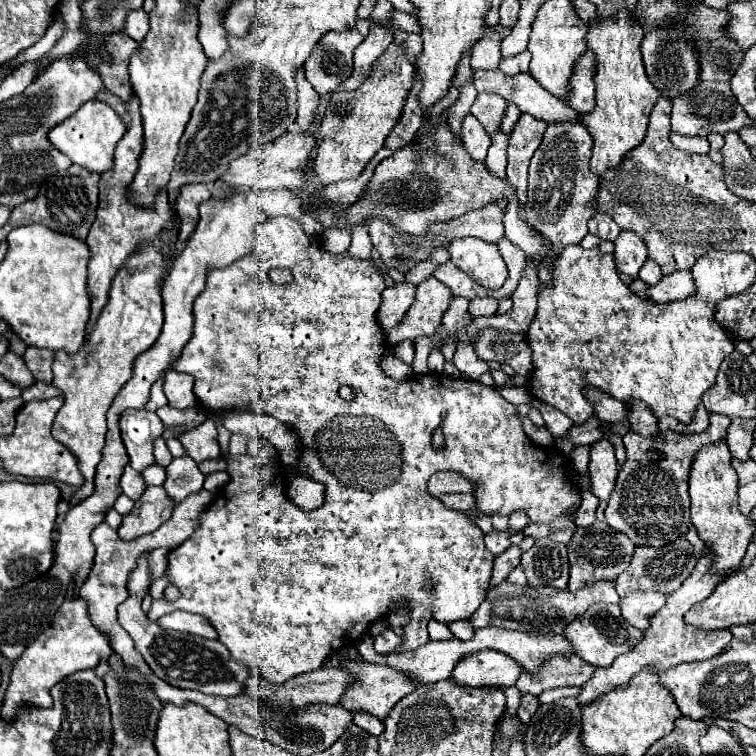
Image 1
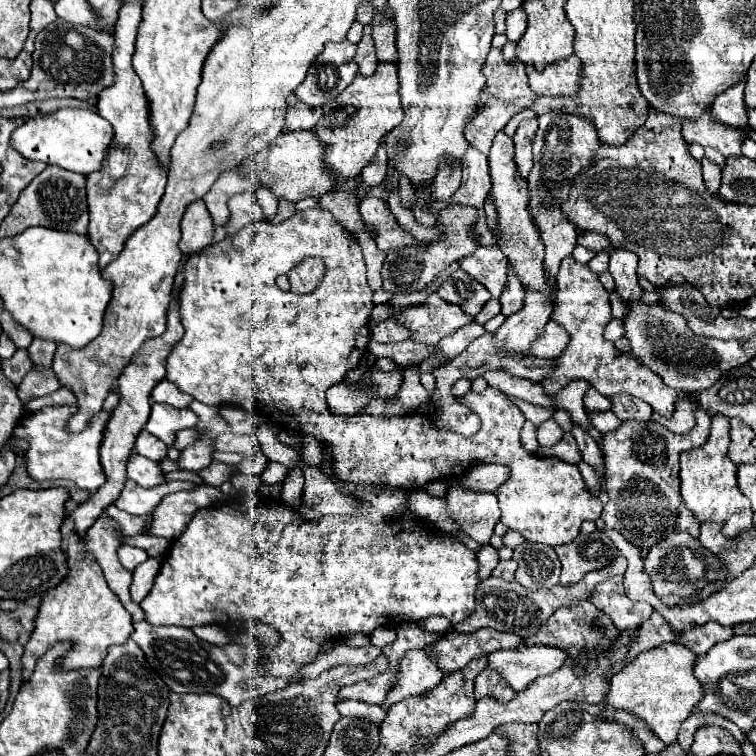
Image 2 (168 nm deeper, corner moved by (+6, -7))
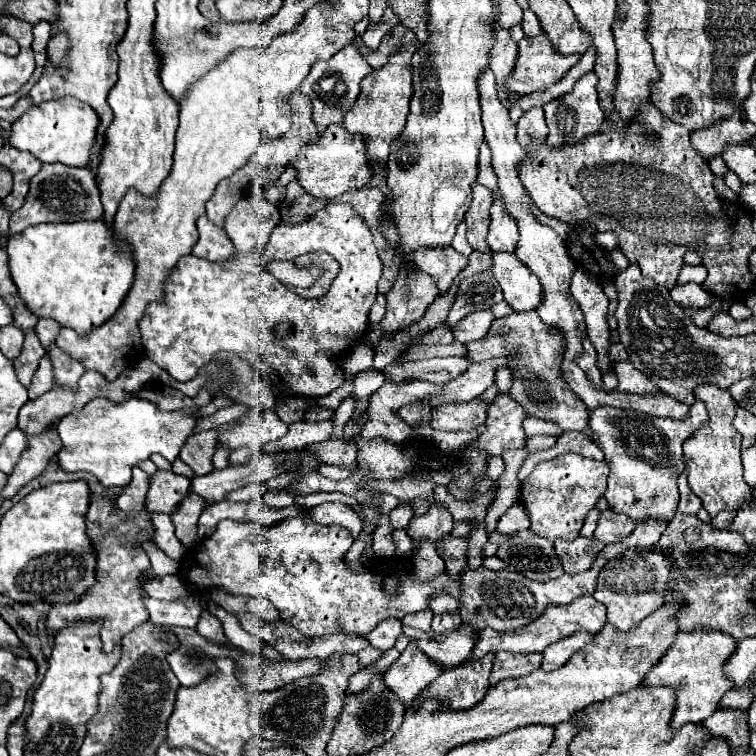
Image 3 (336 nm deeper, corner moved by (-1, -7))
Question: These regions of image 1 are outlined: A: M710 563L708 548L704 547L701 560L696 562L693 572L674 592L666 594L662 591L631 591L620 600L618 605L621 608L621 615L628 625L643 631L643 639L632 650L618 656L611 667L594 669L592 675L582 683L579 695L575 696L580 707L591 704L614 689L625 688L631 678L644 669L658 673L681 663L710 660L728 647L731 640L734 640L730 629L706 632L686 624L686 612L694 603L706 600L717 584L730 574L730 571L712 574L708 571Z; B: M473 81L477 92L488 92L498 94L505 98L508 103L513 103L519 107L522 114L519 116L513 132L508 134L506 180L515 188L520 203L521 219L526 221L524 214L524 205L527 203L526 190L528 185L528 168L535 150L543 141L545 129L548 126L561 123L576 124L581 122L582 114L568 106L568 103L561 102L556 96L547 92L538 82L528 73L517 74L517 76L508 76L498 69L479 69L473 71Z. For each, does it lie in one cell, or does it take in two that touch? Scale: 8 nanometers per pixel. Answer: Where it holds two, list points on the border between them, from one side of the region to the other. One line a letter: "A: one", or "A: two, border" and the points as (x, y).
A: two, border (667, 594), (666, 602), (652, 616), (649, 625), (643, 631)
B: two, border (522, 113), (526, 112), (549, 125)

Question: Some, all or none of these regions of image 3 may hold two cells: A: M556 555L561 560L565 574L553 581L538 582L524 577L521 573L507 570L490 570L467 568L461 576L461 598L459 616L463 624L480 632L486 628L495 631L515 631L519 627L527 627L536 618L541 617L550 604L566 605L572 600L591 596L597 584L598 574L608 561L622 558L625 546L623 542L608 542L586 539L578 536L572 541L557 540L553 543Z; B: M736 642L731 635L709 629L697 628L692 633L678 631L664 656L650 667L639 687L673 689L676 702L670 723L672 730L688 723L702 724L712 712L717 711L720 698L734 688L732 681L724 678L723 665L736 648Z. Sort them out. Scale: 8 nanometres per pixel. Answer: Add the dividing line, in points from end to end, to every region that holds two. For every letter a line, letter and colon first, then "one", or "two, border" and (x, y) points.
A: two, border (605, 544), (595, 556), (593, 563), (586, 570), (577, 574), (565, 574)
B: one

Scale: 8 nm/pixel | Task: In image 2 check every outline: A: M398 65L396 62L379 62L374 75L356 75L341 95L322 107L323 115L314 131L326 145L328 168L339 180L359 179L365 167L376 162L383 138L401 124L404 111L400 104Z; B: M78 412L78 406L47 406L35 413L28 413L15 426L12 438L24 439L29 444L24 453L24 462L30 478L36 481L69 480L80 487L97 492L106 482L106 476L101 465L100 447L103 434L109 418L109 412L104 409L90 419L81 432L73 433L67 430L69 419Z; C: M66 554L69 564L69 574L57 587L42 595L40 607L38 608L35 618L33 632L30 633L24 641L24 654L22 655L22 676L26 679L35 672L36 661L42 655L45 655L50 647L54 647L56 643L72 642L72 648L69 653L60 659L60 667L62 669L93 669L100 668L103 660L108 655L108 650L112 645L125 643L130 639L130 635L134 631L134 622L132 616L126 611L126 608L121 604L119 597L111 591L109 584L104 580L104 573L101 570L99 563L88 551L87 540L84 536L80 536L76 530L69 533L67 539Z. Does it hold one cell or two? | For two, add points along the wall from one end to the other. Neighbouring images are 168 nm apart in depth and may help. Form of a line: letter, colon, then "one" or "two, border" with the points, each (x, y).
A: one
B: one
C: one

